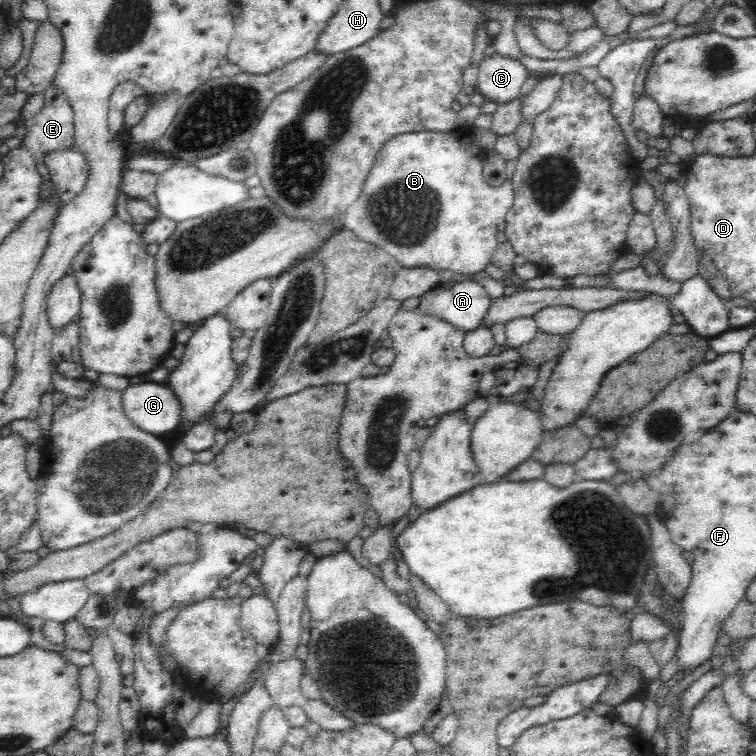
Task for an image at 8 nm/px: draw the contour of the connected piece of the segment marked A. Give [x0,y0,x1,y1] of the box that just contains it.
[415,279,493,331]

